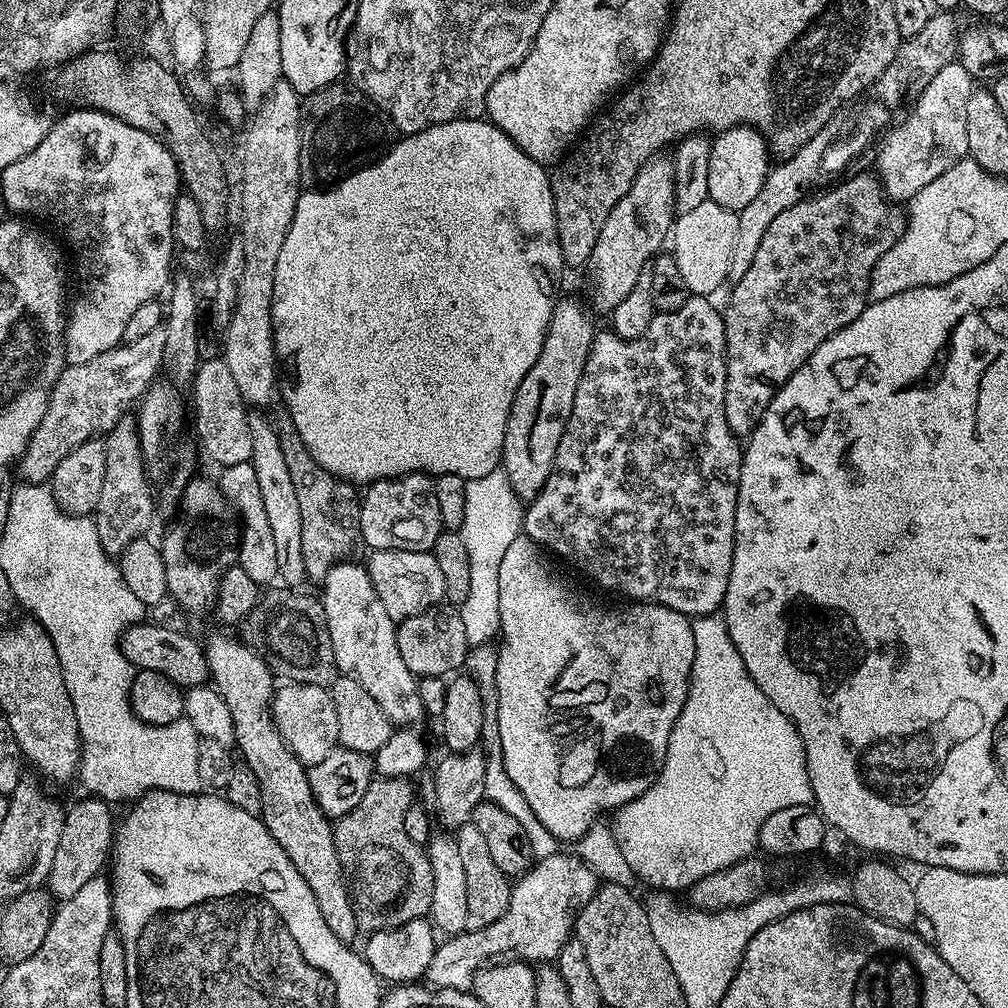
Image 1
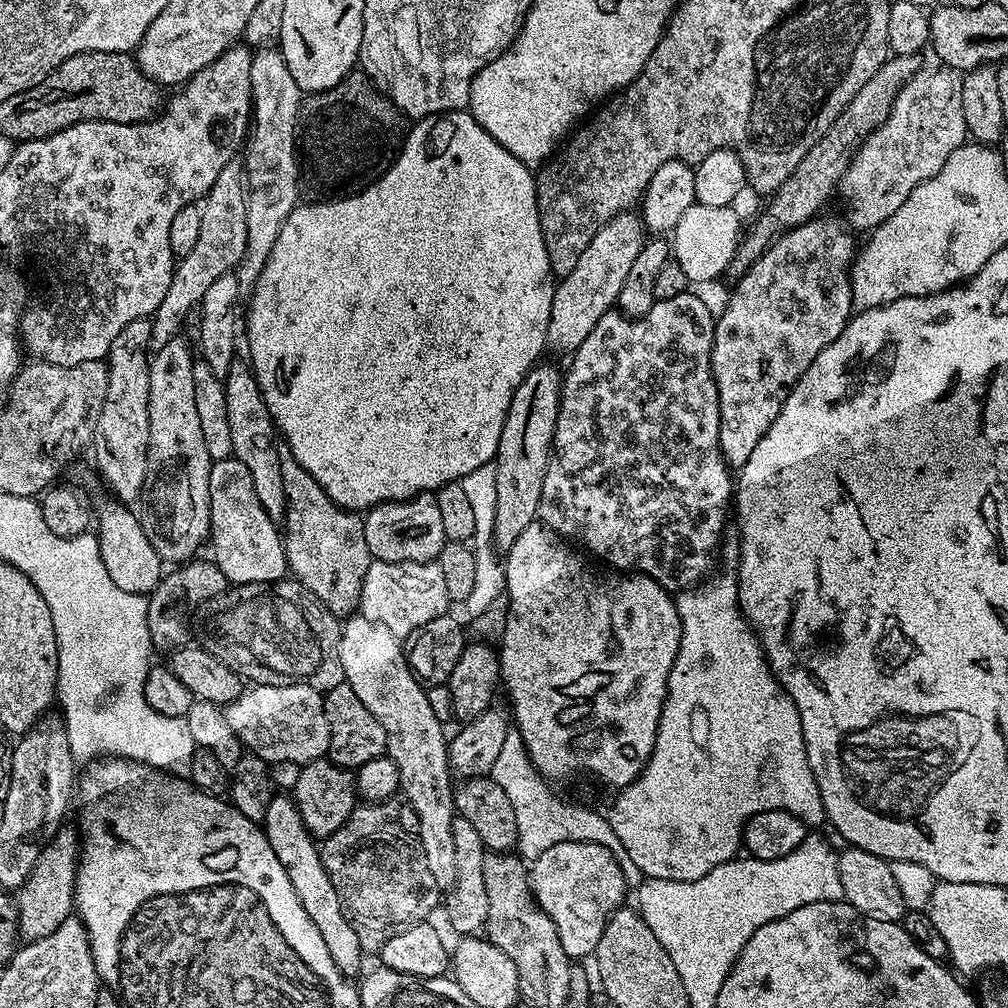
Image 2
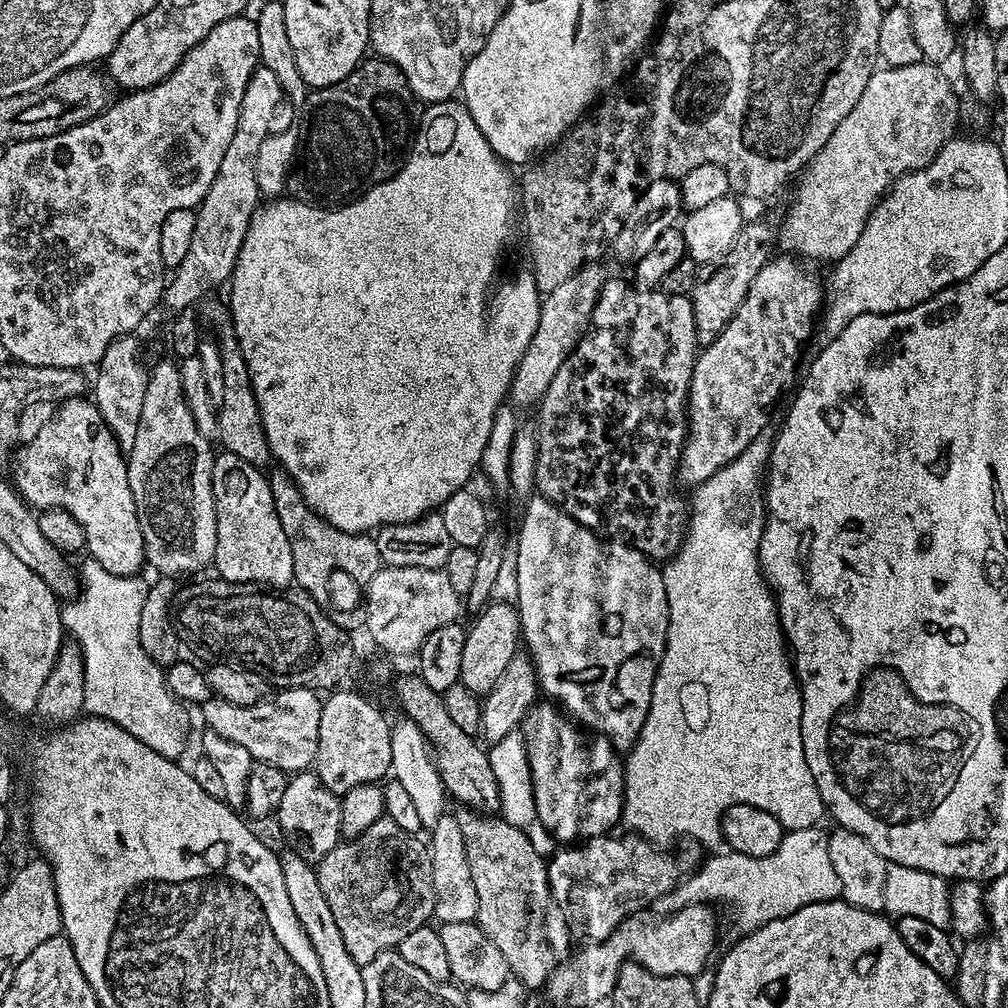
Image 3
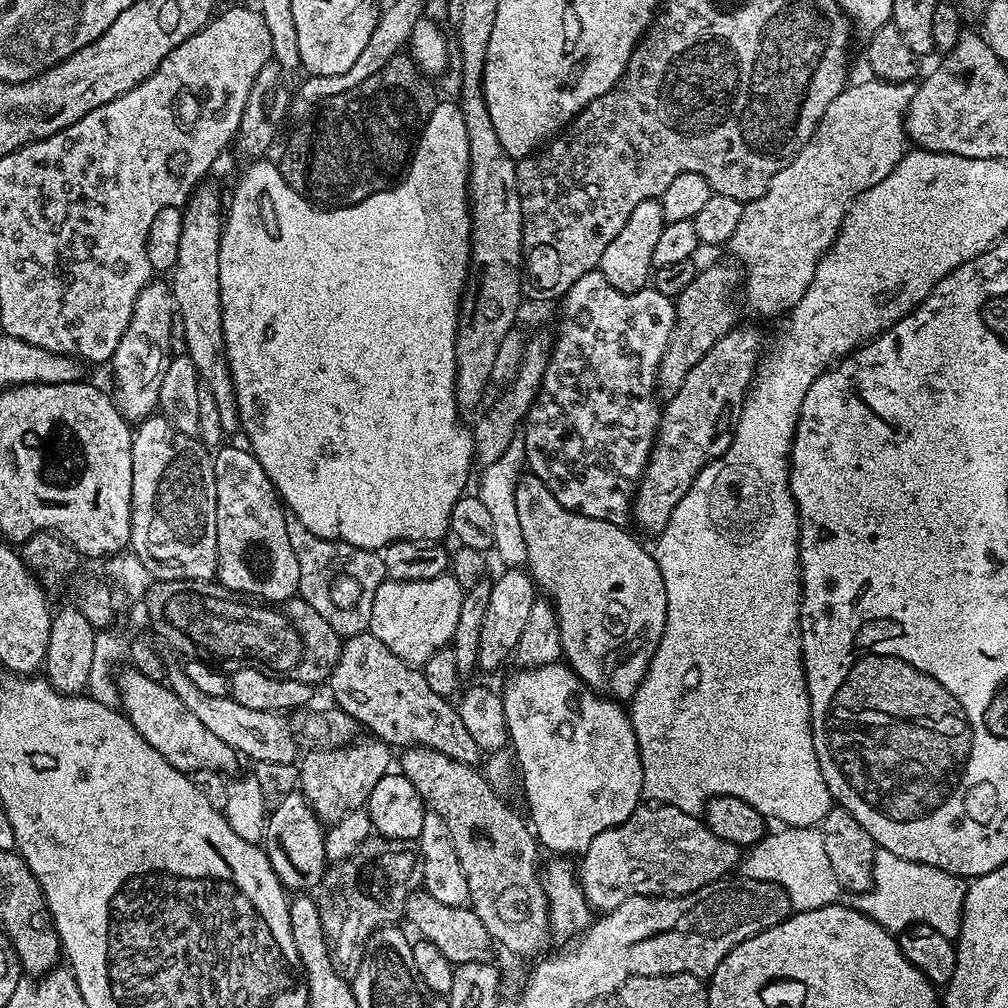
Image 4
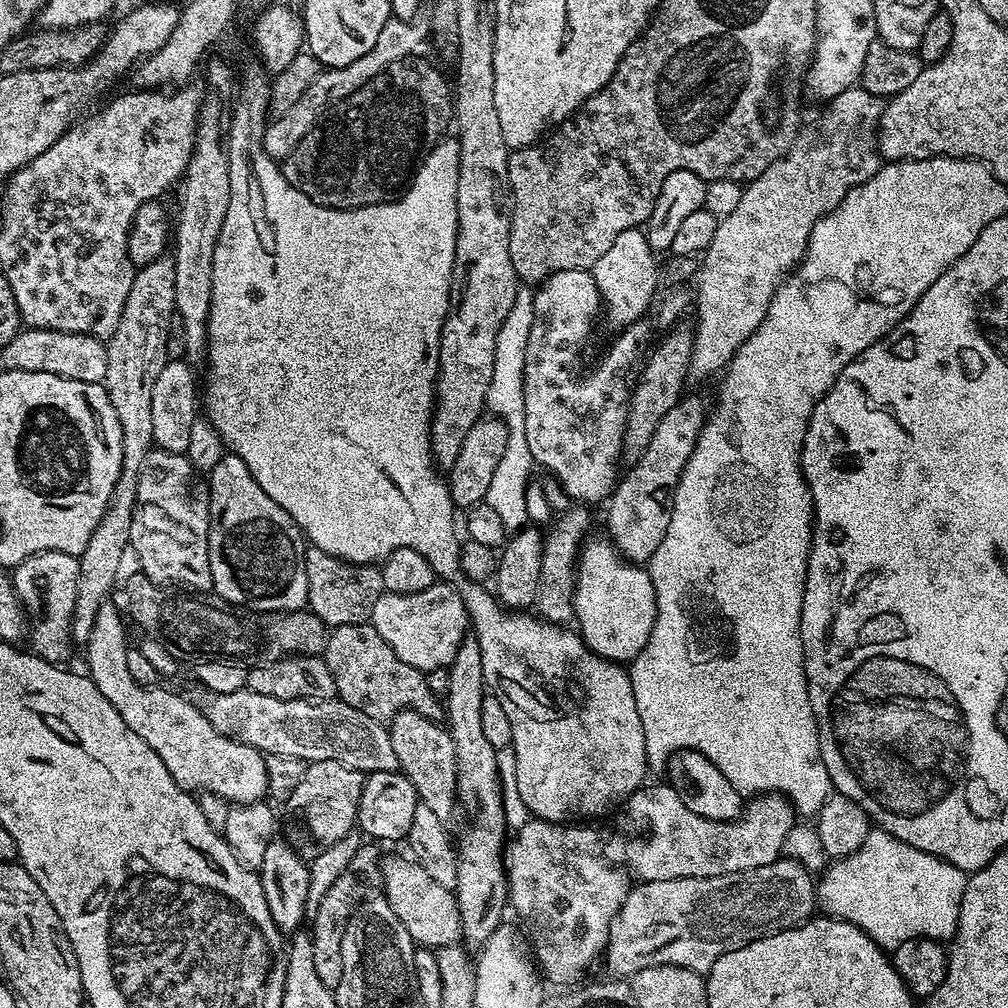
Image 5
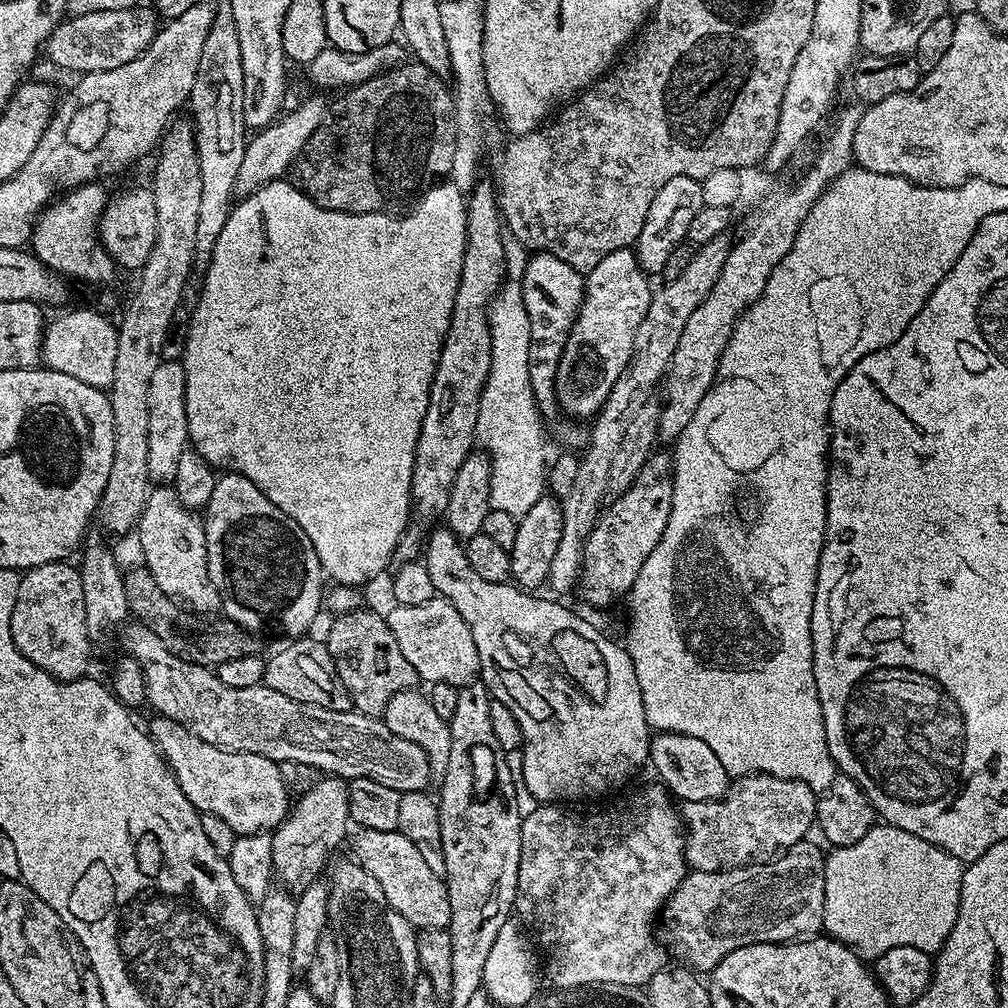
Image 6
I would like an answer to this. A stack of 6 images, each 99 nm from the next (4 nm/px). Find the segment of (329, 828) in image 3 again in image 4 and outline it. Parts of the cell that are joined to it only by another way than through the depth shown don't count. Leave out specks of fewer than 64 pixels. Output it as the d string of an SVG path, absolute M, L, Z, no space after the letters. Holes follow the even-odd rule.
M297 790L277 801L269 813L265 828L264 849L275 876L287 891L302 892L319 885L327 863L325 835L323 824L314 814L302 792Z

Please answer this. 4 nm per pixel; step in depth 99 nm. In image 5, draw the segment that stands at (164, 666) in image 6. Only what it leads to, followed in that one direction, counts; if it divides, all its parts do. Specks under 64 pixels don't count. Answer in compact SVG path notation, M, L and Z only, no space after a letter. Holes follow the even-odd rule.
M247 690L234 694L205 691L203 695L204 701L199 701L198 707L212 723L214 730L226 734L232 740L254 746L269 756L294 754L294 758L302 758L305 762L333 760L365 774L376 771L394 772L400 767L398 754L394 754L394 746L390 746L387 727L381 721L362 714L362 710L354 710L354 706L350 706L345 700L283 700Z

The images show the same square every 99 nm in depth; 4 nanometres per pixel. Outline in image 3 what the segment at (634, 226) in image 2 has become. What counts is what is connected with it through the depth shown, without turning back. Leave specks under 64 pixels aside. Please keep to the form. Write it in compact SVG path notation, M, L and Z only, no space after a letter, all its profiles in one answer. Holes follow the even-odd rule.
M600 262L587 264L585 268L580 268L570 278L566 278L566 282L554 286L554 290L550 290L541 299L538 330L534 330L534 338L530 338L530 346L526 346L526 354L522 354L522 362L518 362L512 385L508 387L507 399L513 400L518 407L531 409L539 405L546 390L550 390L550 382L554 382L554 374L558 374L562 362L566 362L566 358L587 332L592 321L592 310L598 302L598 294L610 279L610 272L602 265Z

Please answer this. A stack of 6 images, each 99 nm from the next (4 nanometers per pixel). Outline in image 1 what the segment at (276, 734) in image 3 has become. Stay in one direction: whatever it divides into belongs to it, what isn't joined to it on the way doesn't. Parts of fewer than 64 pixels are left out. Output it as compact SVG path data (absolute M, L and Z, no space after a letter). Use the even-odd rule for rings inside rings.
M288 682L283 686L272 694L272 721L293 754L305 766L311 766L338 747L338 713L334 711L331 691L322 684Z

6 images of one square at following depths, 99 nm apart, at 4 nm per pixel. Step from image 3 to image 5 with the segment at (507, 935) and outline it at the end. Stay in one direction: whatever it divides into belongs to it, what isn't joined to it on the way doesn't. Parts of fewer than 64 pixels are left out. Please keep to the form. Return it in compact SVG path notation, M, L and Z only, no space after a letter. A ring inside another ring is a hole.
M407 708L399 712L387 725L390 746L398 754L399 771L413 783L419 803L430 806L438 818L451 821L452 811L457 811L456 799L456 751L452 735L443 723L418 714L416 709Z

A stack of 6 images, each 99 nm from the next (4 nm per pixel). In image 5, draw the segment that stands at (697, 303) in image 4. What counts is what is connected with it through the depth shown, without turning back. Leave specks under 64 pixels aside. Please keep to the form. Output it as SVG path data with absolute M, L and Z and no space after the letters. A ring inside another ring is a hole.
M677 322L665 331L668 333L661 338L660 345L649 356L647 353L639 369L640 377L638 377L639 372L635 377L628 401L628 418L624 427L622 460L625 465L636 464L638 458L646 454L646 446L650 446L650 438L654 438L654 430L658 430L658 422L666 418L666 414L670 414L672 407L685 395L684 380L689 379L688 366L694 346L694 328L691 323L684 323Z

